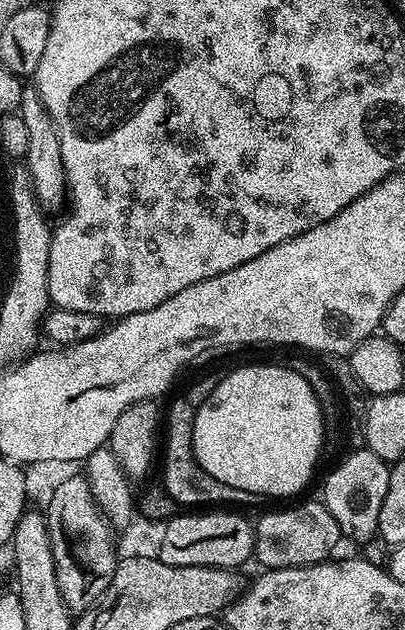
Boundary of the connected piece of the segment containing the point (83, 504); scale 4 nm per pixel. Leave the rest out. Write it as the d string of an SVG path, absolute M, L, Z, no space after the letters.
M82 475L71 476L52 490L45 515L51 535L57 590L61 590L61 598L72 613L82 614L99 603L115 573L117 540L111 537L113 528Z

